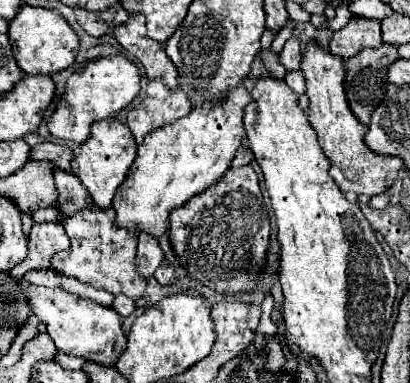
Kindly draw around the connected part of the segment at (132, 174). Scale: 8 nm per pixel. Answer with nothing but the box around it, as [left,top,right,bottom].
[112,80,250,238]

